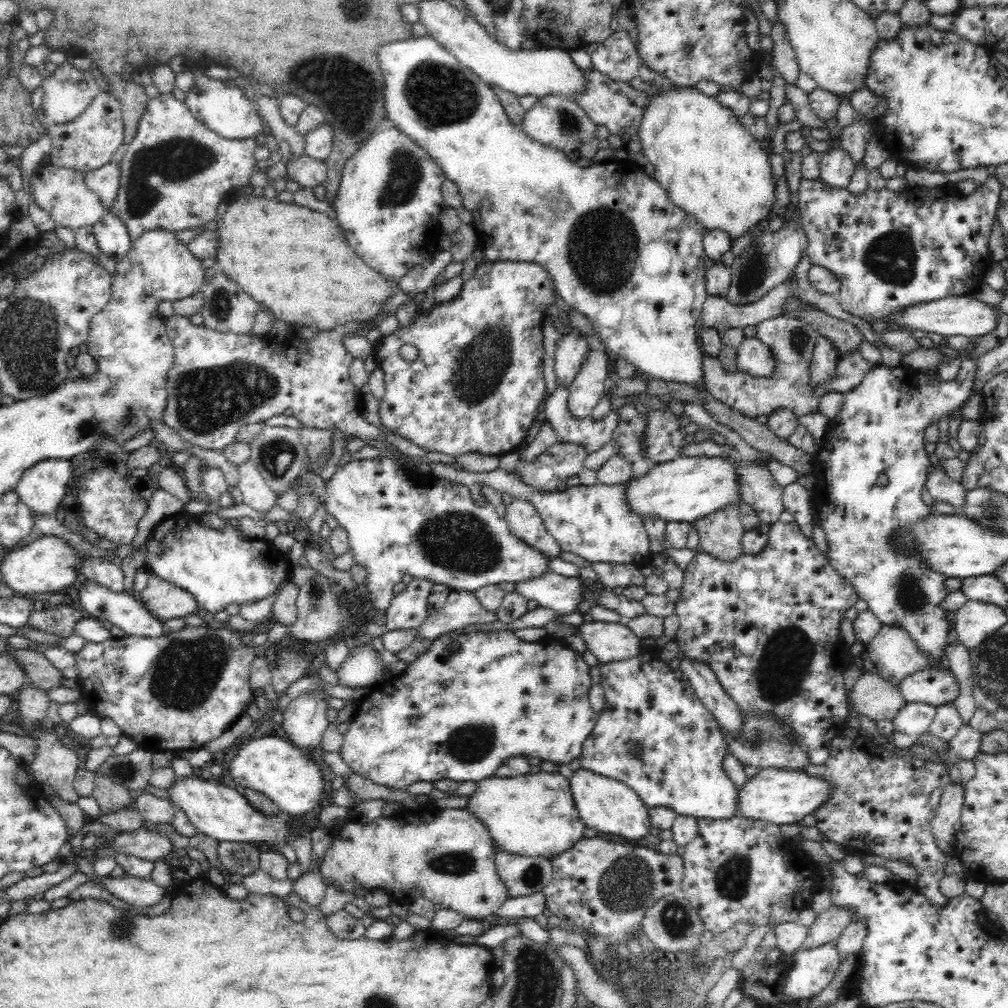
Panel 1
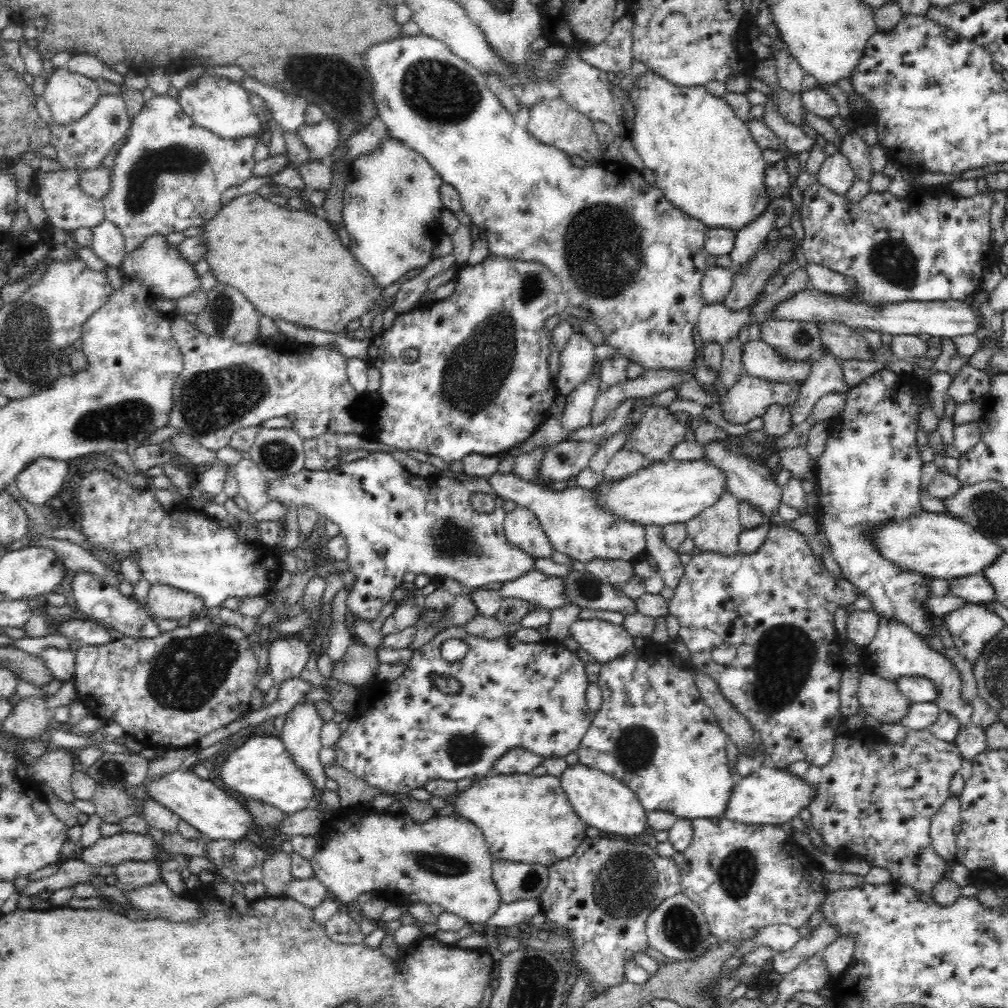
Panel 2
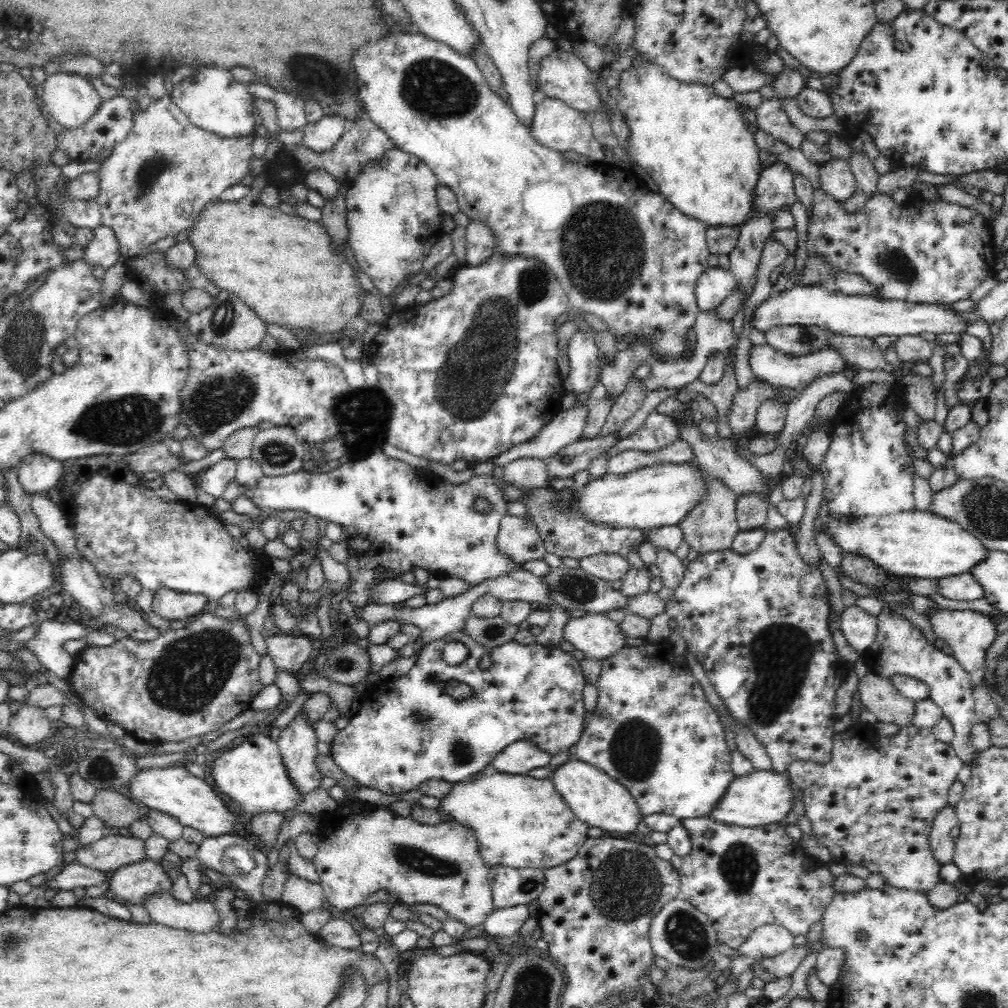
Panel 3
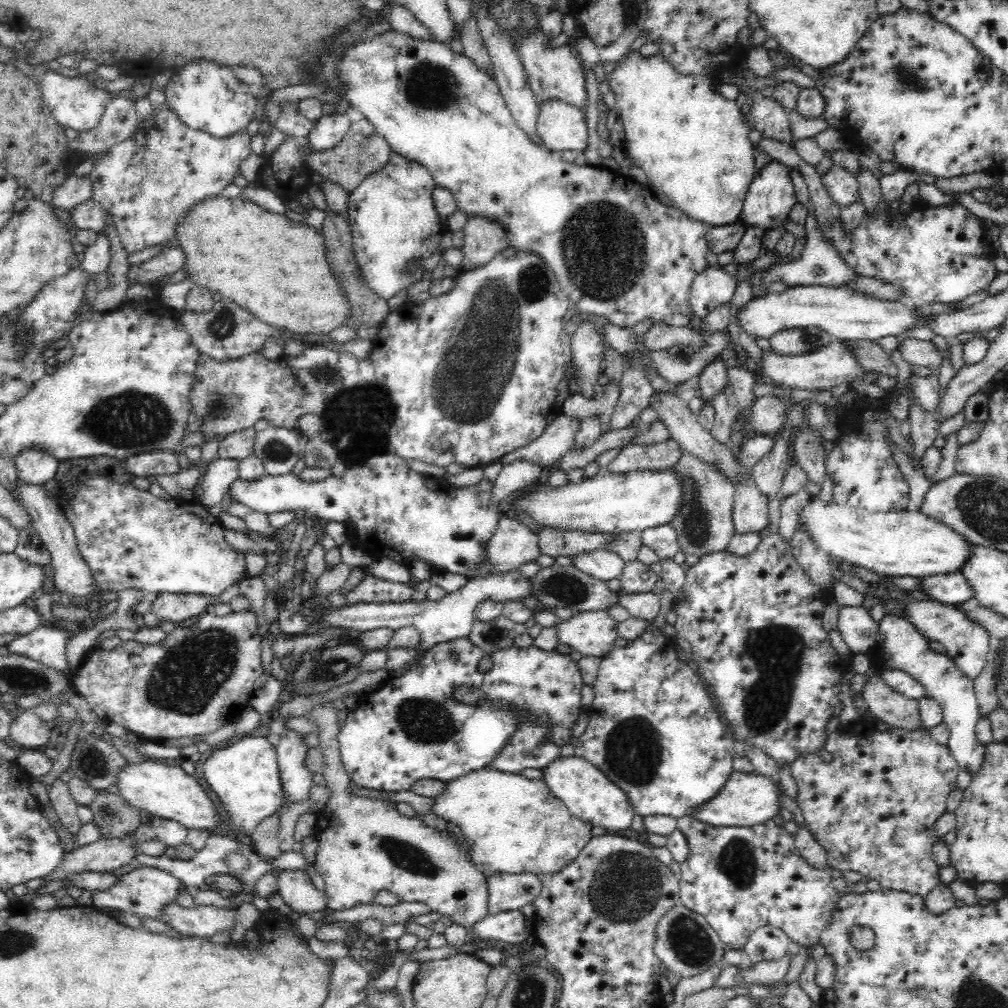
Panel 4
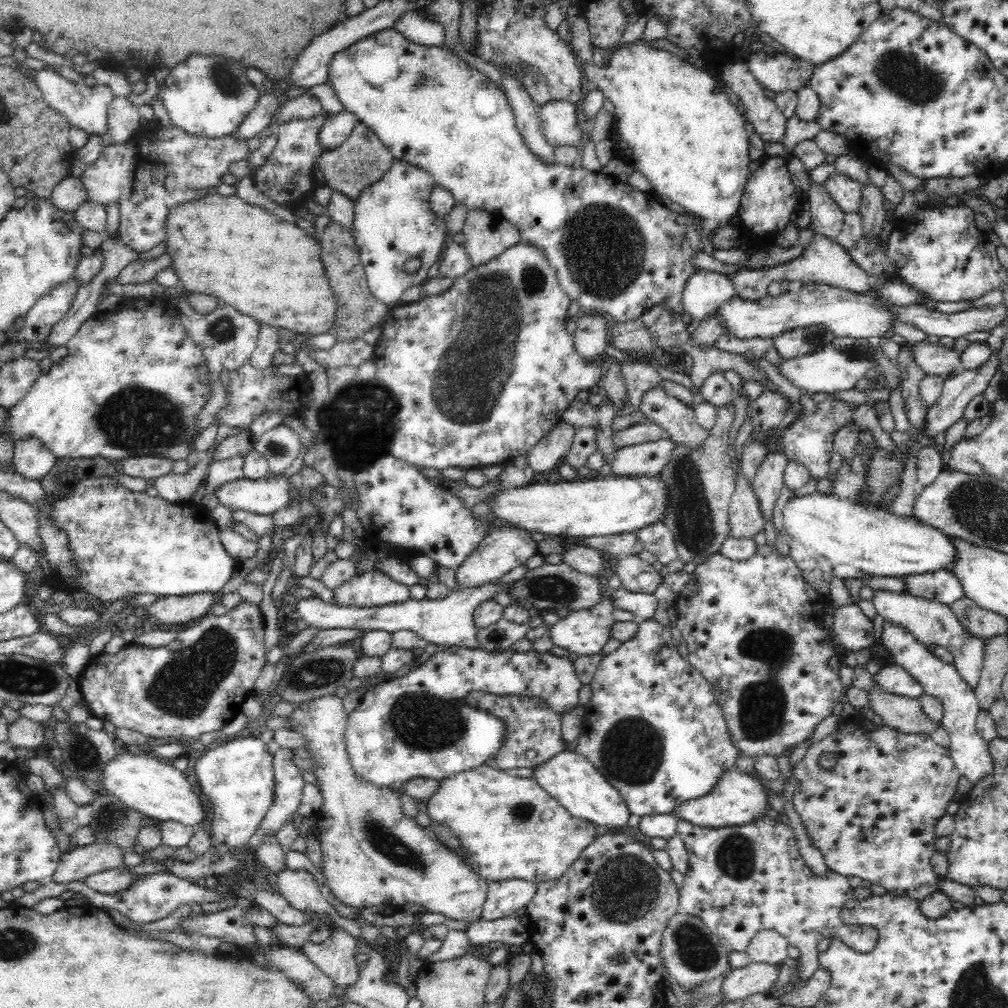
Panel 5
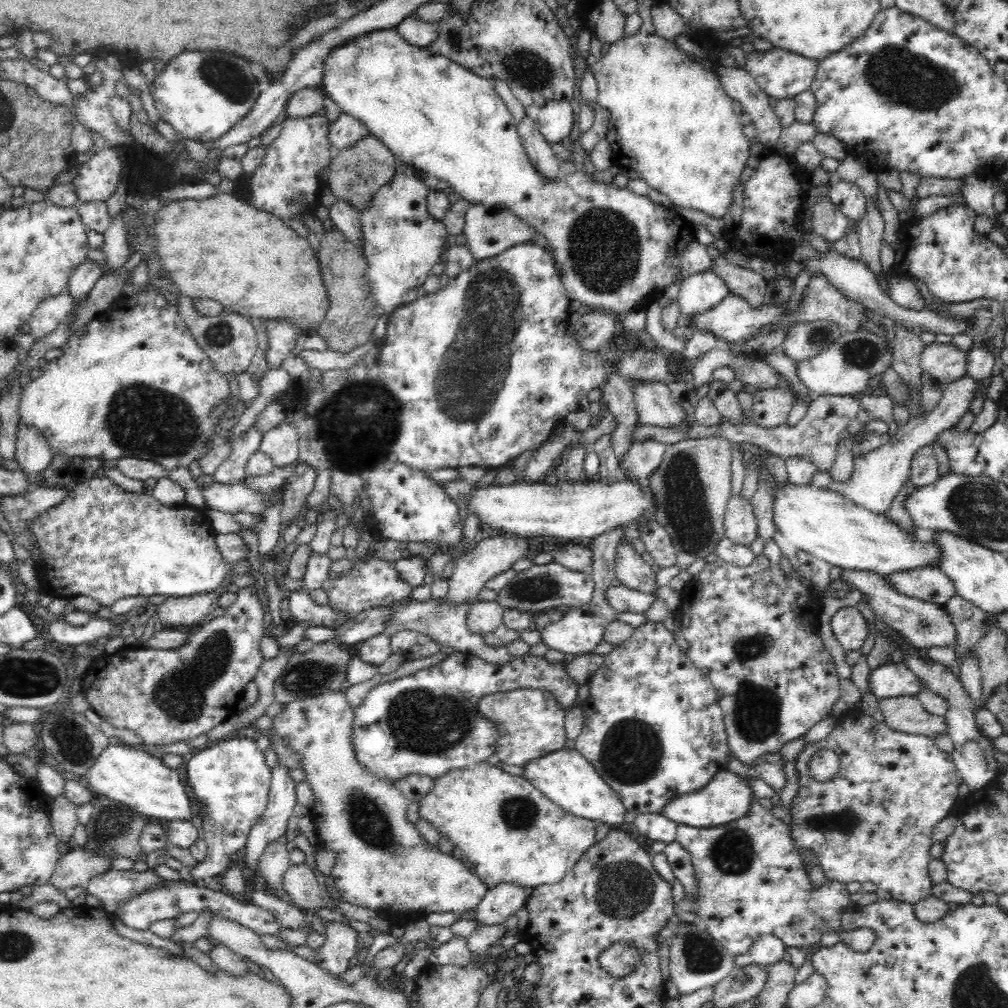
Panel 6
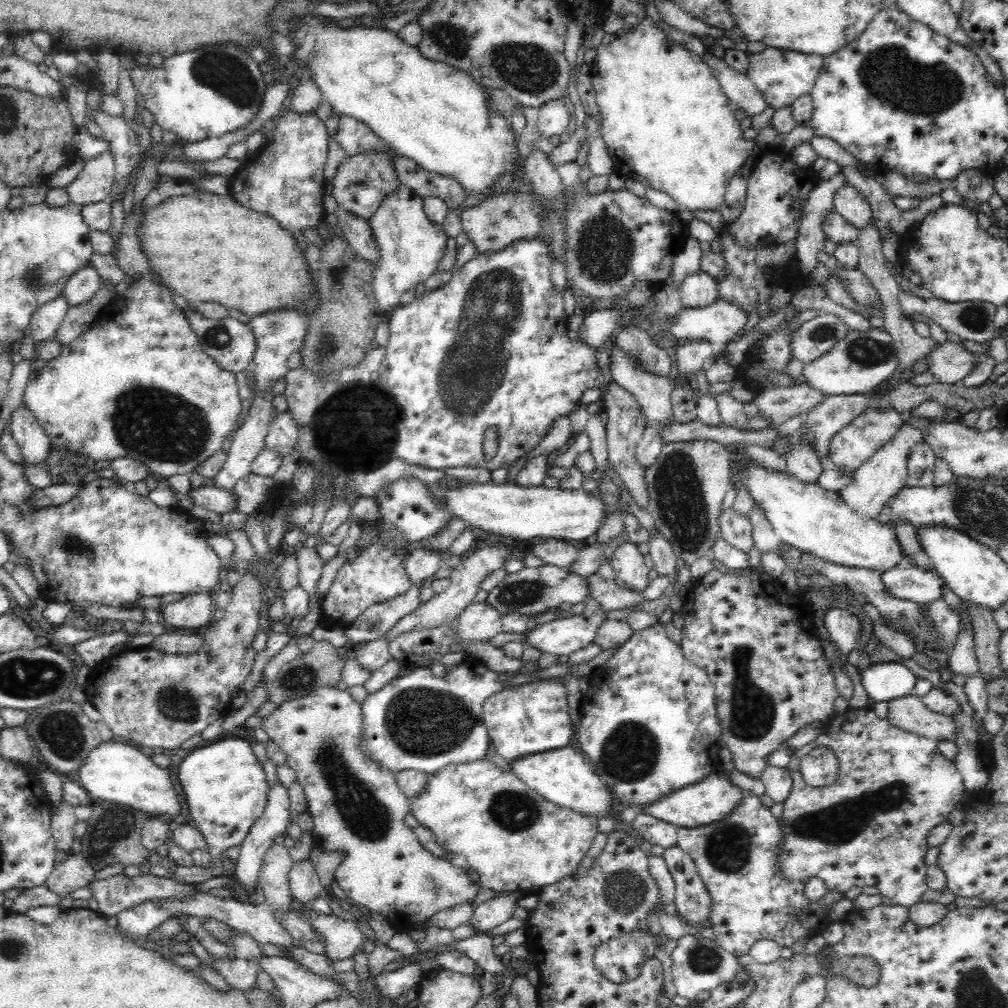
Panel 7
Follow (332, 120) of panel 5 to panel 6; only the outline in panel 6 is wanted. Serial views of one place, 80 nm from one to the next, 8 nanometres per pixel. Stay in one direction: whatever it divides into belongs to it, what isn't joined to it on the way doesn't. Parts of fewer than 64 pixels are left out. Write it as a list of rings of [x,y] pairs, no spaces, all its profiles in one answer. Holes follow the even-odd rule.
[[[341,112],[338,119],[329,126],[327,137],[333,151],[339,152],[353,147],[368,135],[369,130],[361,120]]]

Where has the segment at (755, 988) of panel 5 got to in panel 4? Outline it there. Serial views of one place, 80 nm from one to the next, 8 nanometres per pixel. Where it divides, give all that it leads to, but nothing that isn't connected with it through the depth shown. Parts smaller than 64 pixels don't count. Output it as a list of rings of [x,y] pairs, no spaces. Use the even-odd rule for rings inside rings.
[[[790,955],[778,960],[765,960],[752,964],[752,966],[738,970],[735,984],[732,986],[745,987],[749,990],[755,984],[770,986],[783,980],[790,966]]]

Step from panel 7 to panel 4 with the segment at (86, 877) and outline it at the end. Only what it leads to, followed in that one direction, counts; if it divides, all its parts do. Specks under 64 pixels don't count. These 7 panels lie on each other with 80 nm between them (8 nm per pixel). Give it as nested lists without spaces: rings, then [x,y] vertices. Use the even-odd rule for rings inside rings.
[[[114,838],[76,847],[65,854],[54,872],[48,875],[44,882],[69,880],[72,875],[83,872],[111,872],[126,864],[132,864],[135,852],[134,846]]]

